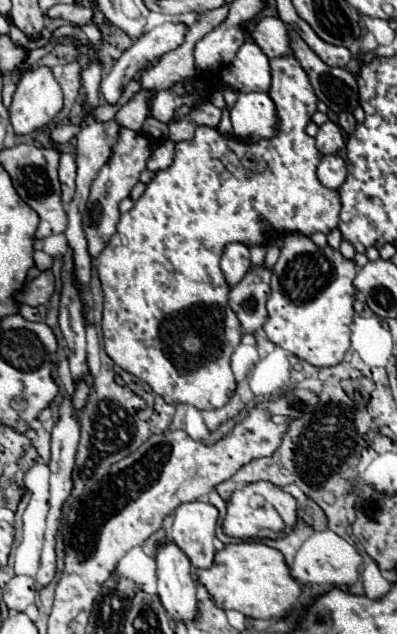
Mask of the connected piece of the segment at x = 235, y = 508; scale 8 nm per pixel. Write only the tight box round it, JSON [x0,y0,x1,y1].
[222,481,296,538]

